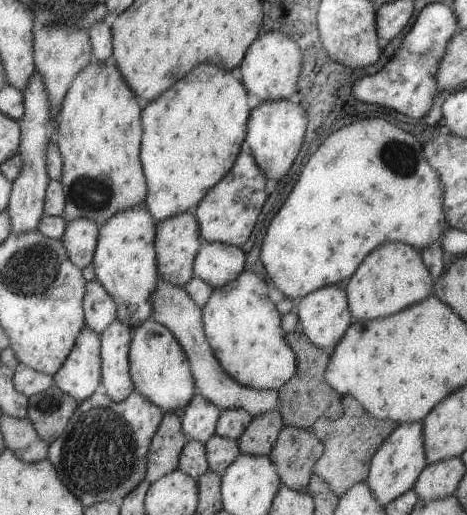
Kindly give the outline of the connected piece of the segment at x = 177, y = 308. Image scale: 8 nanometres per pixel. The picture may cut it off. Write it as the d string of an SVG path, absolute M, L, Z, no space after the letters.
M159 277L152 296L151 318L172 332L186 354L196 391L219 410L243 409L254 417L276 409L277 390L257 390L240 385L221 368L206 341L201 322L201 310L186 293L184 287L173 286Z

